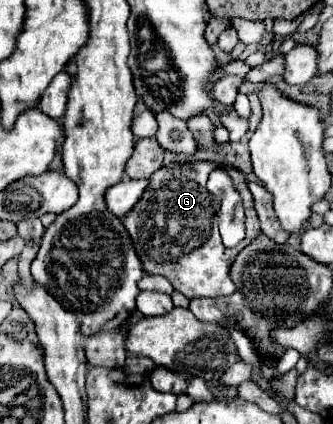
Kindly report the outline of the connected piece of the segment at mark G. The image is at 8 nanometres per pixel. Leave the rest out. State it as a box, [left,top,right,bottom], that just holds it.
[123,161,261,299]

